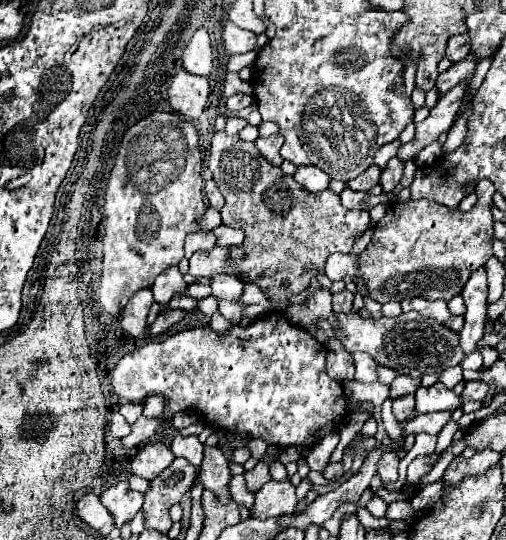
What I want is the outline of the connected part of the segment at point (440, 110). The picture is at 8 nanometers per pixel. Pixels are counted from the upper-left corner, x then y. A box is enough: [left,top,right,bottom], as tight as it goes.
[397,82,469,160]

